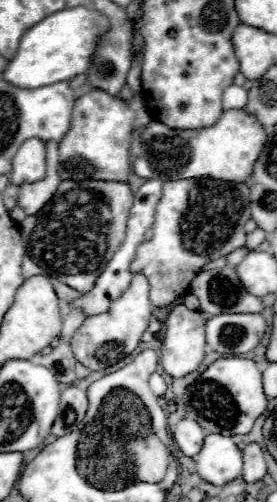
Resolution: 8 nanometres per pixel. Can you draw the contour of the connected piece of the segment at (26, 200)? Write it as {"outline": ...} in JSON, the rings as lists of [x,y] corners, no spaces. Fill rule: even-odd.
{"outline":[[[46,142],[46,176],[34,184],[24,184],[18,190],[18,206],[26,214],[36,214],[60,184],[58,176],[58,142]]]}

